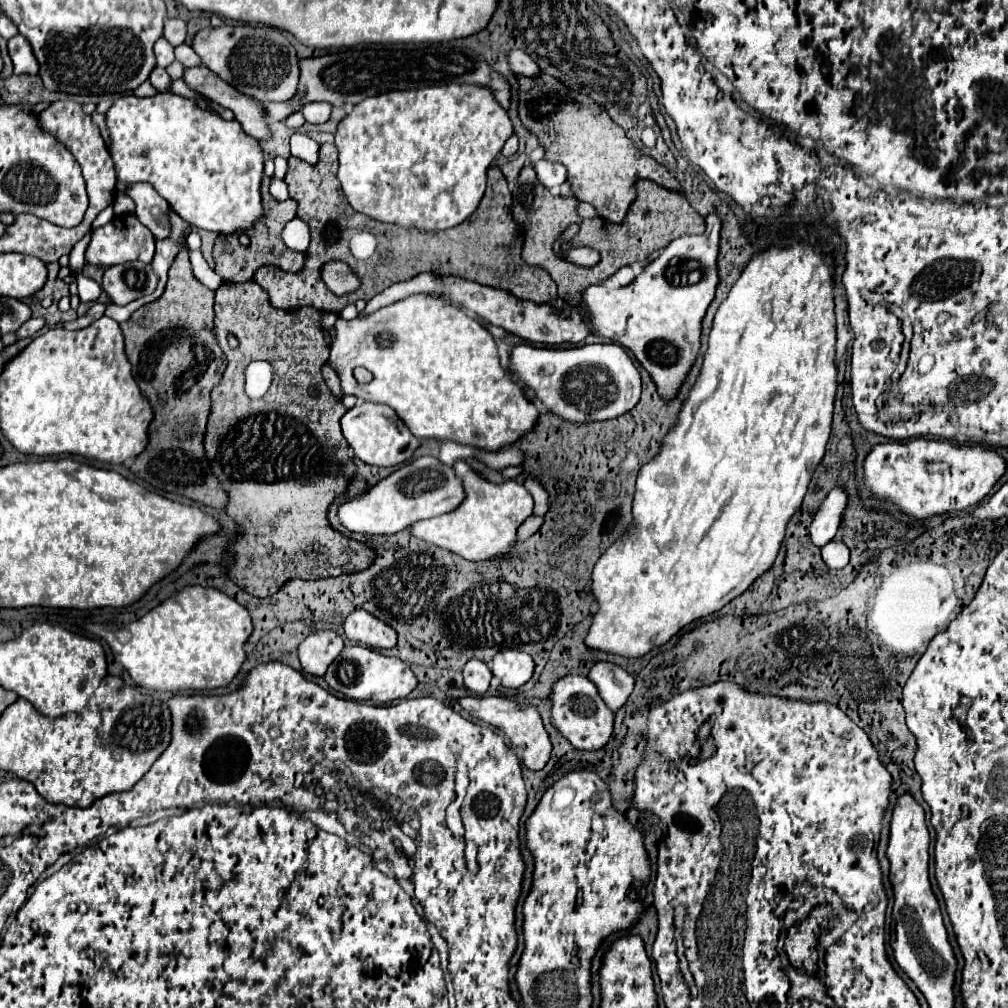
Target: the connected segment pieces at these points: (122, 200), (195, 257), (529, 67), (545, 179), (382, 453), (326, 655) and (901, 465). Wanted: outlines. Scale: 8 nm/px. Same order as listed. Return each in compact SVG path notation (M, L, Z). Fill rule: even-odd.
M118 195L116 197L116 201L114 201L114 213L116 215L126 215L126 213L132 213L132 207L134 207L134 203L132 203L132 199L128 199L126 195Z
M190 251L190 263L192 263L194 277L196 277L202 285L206 285L208 289L214 291L214 287L218 287L218 285L224 283L224 279L220 279L220 275L216 275L216 273L208 267L206 259L202 257L202 251Z
M512 49L512 51L508 51L506 53L506 61L508 61L508 65L510 65L510 69L516 73L516 75L528 75L528 77L532 77L532 75L538 75L538 65L524 53L524 51L520 51L520 49Z
M540 159L540 161L534 161L532 167L536 171L538 183L542 183L546 189L554 189L566 181L566 171L560 163L550 163L546 159Z
M358 401L352 409L344 413L340 419L342 435L348 441L354 457L362 463L376 465L376 467L392 467L404 463L412 457L414 449L418 447L418 439L408 431L408 427L398 419L398 415L388 405Z
M336 631L310 633L298 647L302 669L310 675L324 675L328 665L342 653L342 637Z
M914 439L908 443L874 445L864 459L864 485L882 503L894 503L912 519L964 511L982 501L1004 473L1004 459L978 445L958 447L950 441Z

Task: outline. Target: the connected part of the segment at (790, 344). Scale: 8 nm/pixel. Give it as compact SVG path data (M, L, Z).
M798 241L778 243L770 247L768 251L754 255L750 263L744 267L740 279L734 283L726 301L716 311L714 327L708 335L708 349L704 353L700 375L694 387L690 389L688 397L684 399L674 427L662 439L662 447L658 455L650 463L646 463L638 473L630 529L626 531L626 535L616 539L602 553L602 557L598 559L592 571L592 595L598 601L598 611L594 613L592 627L584 639L588 647L600 649L606 653L616 653L622 657L642 657L650 649L664 645L684 625L722 609L734 597L742 595L754 583L754 579L766 573L776 561L776 555L786 535L786 525L792 519L792 515L800 509L802 499L808 491L812 473L822 461L826 443L830 437L832 407L834 407L836 387L838 387L836 365L834 365L836 317L834 317L834 295L832 295L830 279L832 279L832 263L824 255L816 253L812 245L798 243Z

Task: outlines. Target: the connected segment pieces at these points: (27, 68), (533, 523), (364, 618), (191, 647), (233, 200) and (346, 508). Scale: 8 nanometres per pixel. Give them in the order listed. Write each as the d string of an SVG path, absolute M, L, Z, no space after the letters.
M14 35L12 39L8 39L8 53L12 57L16 75L22 75L22 73L36 75L38 73L38 61L32 53L30 43L22 35Z
M531 515L529 516L517 530L517 540L519 542L525 541L531 537L544 523L544 518Z
M362 609L348 615L344 623L344 633L348 639L374 649L392 649L398 641L396 631L388 623L376 619L374 615Z
M186 585L180 591L174 591L172 597L164 599L158 607L148 611L144 617L124 625L88 625L88 631L96 637L104 639L114 659L130 673L132 681L142 689L156 689L156 691L184 691L184 689L216 689L228 685L234 675L238 673L240 665L246 659L244 643L252 633L252 621L248 611L226 593L214 587L202 585Z
M130 93L114 99L106 111L106 127L110 133L108 149L118 179L128 183L148 181L192 227L226 235L248 229L262 215L260 181L264 177L264 155L258 141L250 137L236 119L224 121L220 115L200 109L194 101L172 93L158 93L154 97L136 97Z
M418 457L378 483L366 487L356 497L348 497L338 505L338 519L348 531L366 533L366 535L392 535L416 519L428 519L442 515L444 511L452 511L464 499L464 489L460 487L460 479L456 479L454 469L440 463L436 457Z

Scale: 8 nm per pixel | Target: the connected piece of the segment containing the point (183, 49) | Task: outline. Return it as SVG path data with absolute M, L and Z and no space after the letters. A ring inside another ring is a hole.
M186 43L178 45L178 47L174 49L174 53L176 53L176 59L178 59L182 65L186 65L186 67L196 67L196 65L200 65L200 57L198 57L198 55L192 51L192 47L186 45Z

